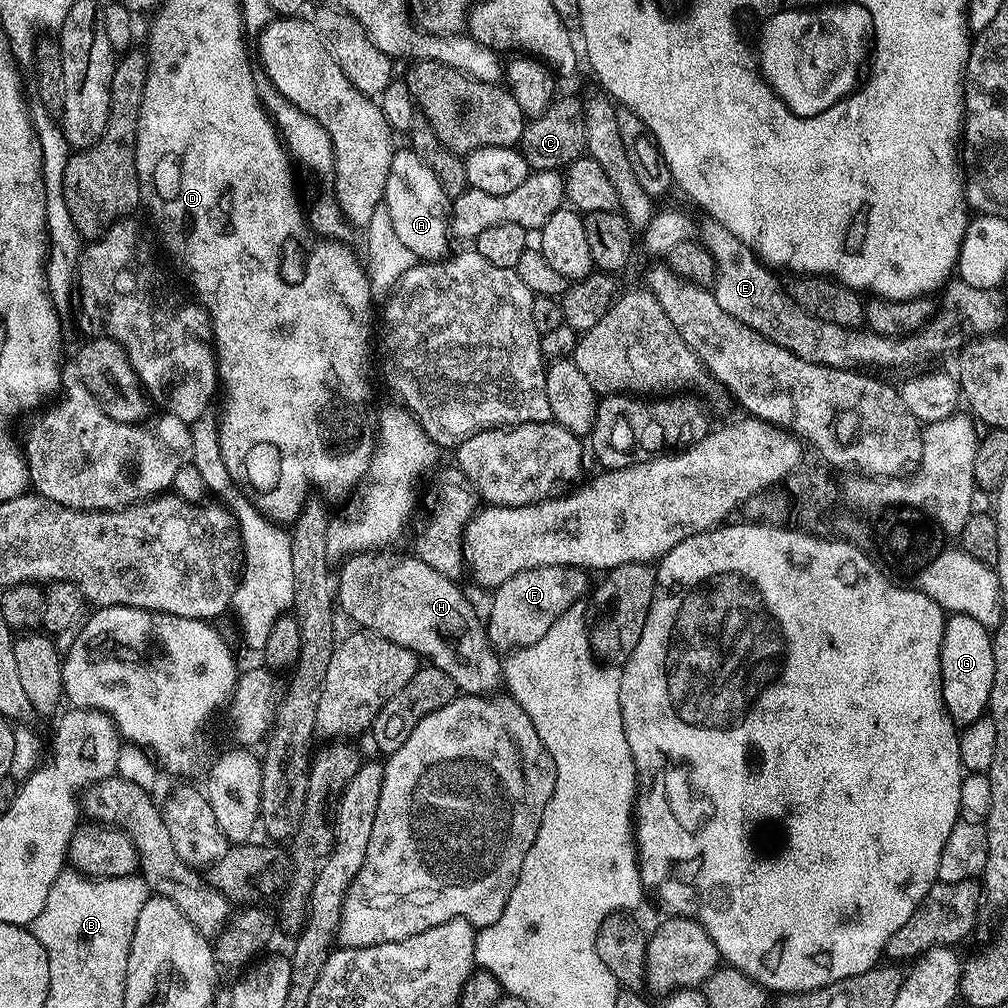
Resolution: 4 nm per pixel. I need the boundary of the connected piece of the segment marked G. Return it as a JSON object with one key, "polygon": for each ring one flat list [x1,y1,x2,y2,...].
{"polygon":[[951,613,944,621,940,669,942,670,942,698,950,718,958,726,967,726,981,719,989,711,988,700,994,686,993,633,970,614]]}

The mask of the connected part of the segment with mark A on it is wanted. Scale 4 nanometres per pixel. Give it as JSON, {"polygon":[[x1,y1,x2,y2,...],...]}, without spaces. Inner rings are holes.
{"polygon":[[404,146,404,149,393,151,390,162,390,174,386,178,384,187,384,198,382,203,386,210,390,210,390,219,394,222,394,230,399,240,409,250,414,250,417,258,424,262,435,262,443,260,449,255,448,240,450,241,450,198,438,186,438,178,434,178,434,170,422,162,422,158,411,147]]}

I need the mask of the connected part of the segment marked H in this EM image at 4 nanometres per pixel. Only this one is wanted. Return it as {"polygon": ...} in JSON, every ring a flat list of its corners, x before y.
{"polygon":[[357,553,341,565,337,583,339,609,343,609,357,623,357,627,377,633,395,645,410,649,423,659,430,658,429,663,448,674,463,695,487,695,495,691,503,677,503,663,488,636,487,625,481,613,479,616,460,588,461,585,438,573,438,570,431,569,417,556,388,560,380,555,382,554]]}

